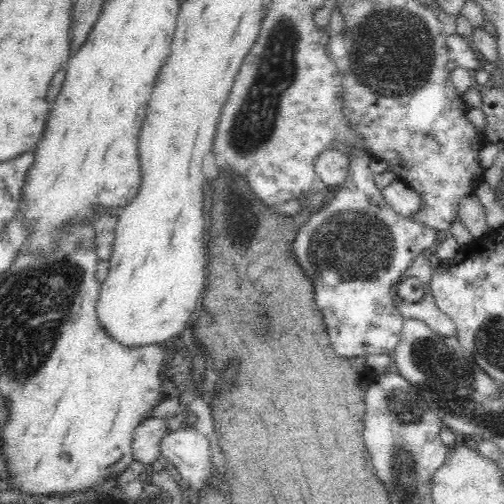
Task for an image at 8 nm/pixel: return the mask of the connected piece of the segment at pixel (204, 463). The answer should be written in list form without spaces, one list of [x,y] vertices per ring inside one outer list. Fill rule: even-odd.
[[[188,423],[178,431],[168,430],[160,440],[160,450],[176,466],[181,478],[188,480],[192,490],[200,494],[208,486],[214,474],[210,442],[193,425]]]

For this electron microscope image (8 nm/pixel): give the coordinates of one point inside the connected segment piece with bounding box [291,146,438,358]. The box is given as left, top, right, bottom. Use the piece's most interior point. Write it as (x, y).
(355, 248)

